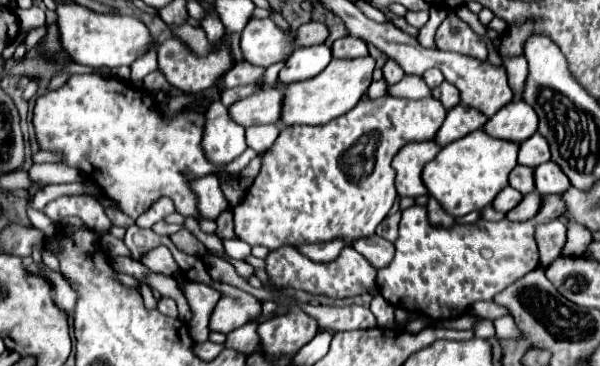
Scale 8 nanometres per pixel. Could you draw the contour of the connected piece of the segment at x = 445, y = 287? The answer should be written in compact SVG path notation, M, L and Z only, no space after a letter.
M542 195L542 203L538 213L520 223L512 223L508 219L502 221L478 221L470 225L458 225L454 223L452 227L434 227L428 221L426 207L422 205L412 205L402 211L400 219L400 237L396 239L396 255L390 265L384 269L378 269L376 285L380 295L394 307L402 307L406 311L418 313L432 317L436 321L444 319L454 319L462 313L468 311L468 307L476 301L492 301L496 293L506 289L510 283L526 275L528 271L536 269L540 265L538 261L538 247L534 239L534 231L542 223L550 223L554 219L560 219L566 211L566 205L562 201L562 195Z

